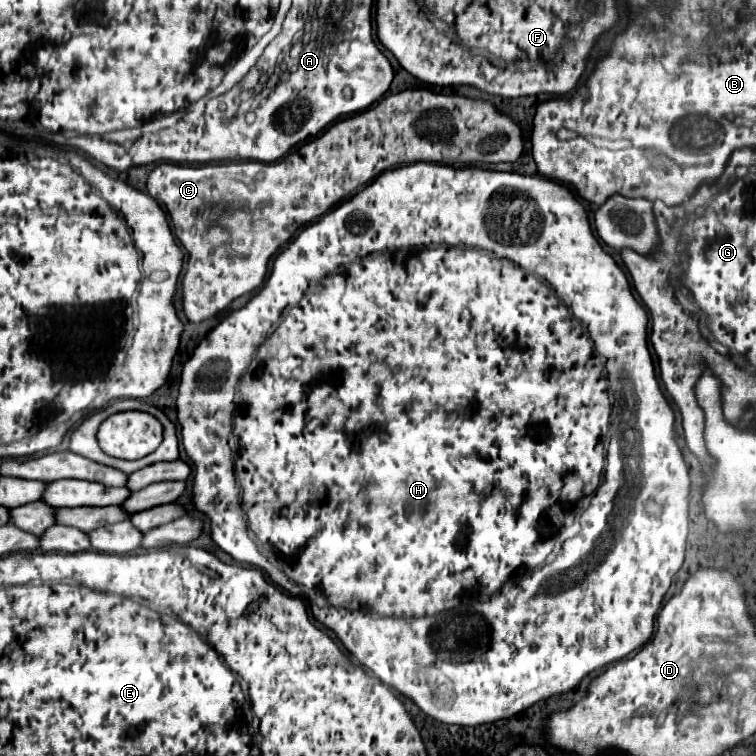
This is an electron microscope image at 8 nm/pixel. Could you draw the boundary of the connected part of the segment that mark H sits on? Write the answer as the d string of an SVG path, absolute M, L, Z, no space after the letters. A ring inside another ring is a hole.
M432 163L404 165L404 167L392 169L388 173L382 173L368 187L364 187L362 191L344 199L336 209L332 209L330 213L326 213L318 221L306 225L298 233L298 237L276 257L276 261L272 265L272 273L270 273L268 281L264 283L264 287L242 309L232 311L220 325L216 325L202 339L202 343L196 347L194 355L186 361L186 365L182 369L184 379L180 383L180 395L176 401L176 409L178 409L178 421L182 425L182 443L184 443L186 455L190 457L190 461L194 465L192 493L194 493L196 509L208 515L208 519L212 523L212 539L222 551L232 555L238 563L248 563L248 565L262 569L264 573L270 575L272 583L276 583L278 587L282 587L290 595L306 597L310 603L312 615L318 623L332 629L346 650L354 655L366 669L370 669L388 687L410 697L426 715L434 717L440 723L472 725L472 727L492 723L498 719L508 719L508 717L532 707L538 701L544 701L552 695L572 691L588 673L592 673L592 671L596 671L596 669L600 669L612 661L620 661L626 655L630 655L632 651L640 649L650 639L650 635L654 631L654 619L656 619L656 613L662 605L662 599L664 599L664 595L672 583L672 577L680 571L680 567L684 563L686 535L688 535L690 477L688 477L688 465L686 465L686 461L684 461L684 457L676 445L676 439L674 439L674 413L672 413L666 397L662 395L660 385L658 385L656 375L654 375L654 365L652 365L652 357L650 357L648 341L646 341L646 327L648 327L648 315L640 307L640 303L634 299L624 271L616 265L612 255L604 253L602 245L598 243L598 239L594 237L594 233L590 229L586 209L576 201L576 197L572 195L572 191L566 185L556 183L556 181L546 179L546 177L526 177L526 175L518 175L518 173L500 173L500 171L486 171L486 169L454 169L448 165L432 165ZM230 433L238 441L238 447L234 447L234 449L230 449L230 445L228 445ZM556 445L568 445L568 459L566 461L560 461L560 463L556 461ZM582 497L588 497L586 509L577 510L576 504L572 509L573 516L568 517L570 522L577 522L577 525L560 523L564 522L564 511L560 505L562 503L576 503Z

